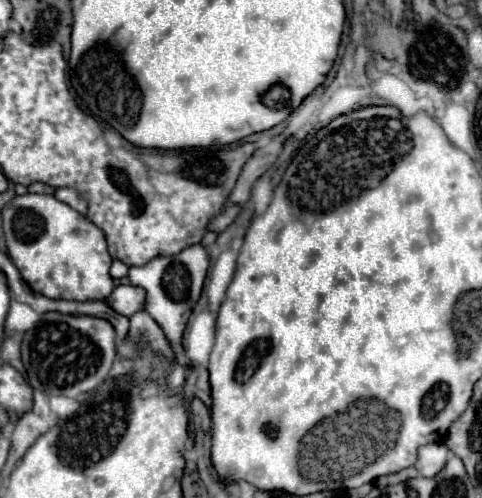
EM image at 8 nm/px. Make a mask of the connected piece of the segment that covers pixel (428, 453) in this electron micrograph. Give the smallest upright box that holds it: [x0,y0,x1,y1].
[414,444,450,478]

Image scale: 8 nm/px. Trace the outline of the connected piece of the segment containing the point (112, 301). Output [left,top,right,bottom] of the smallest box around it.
[106,284,146,316]

